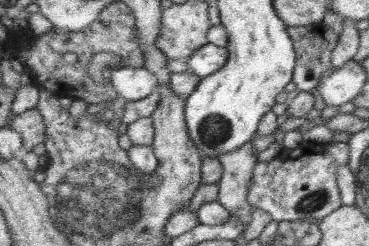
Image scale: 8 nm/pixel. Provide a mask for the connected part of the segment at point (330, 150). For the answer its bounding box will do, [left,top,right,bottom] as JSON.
[247,140,348,224]

